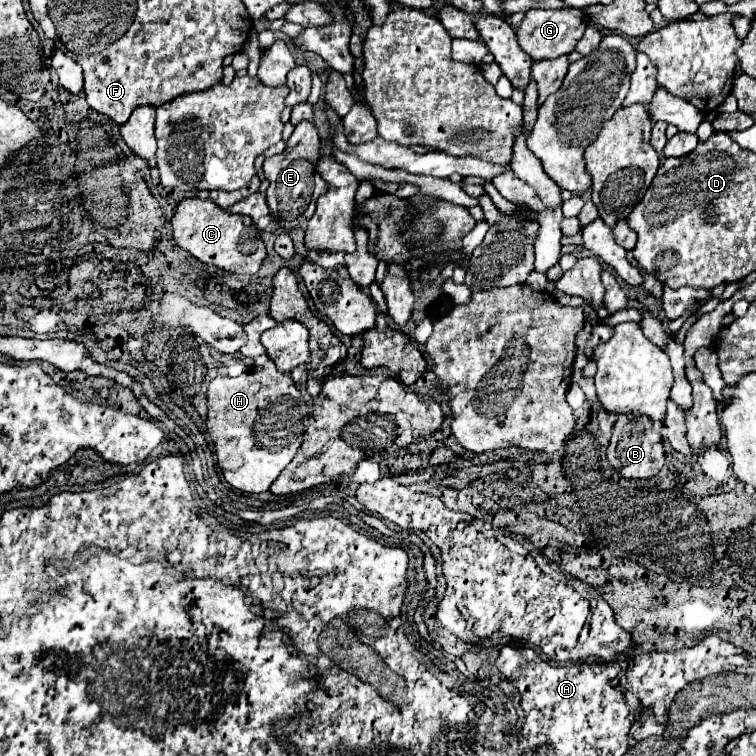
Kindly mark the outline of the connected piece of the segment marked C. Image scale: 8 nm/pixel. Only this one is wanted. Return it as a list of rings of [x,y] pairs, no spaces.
[[[200,198],[180,200],[172,216],[172,228],[174,240],[180,248],[188,250],[200,262],[212,264],[228,272],[252,276],[260,270],[260,264],[266,258],[266,248],[260,238],[258,226],[252,220],[248,220],[248,216],[232,216],[228,210],[220,208],[212,200]]]

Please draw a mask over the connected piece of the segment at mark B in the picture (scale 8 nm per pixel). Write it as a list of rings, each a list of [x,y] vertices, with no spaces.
[[[628,414],[618,416],[606,456],[608,456],[608,462],[612,464],[612,468],[616,468],[624,478],[656,476],[660,472],[660,468],[664,466],[664,458],[666,458],[664,454],[666,452],[664,452],[662,436],[654,430],[654,424],[652,424],[652,420],[648,420],[648,416],[628,416]]]

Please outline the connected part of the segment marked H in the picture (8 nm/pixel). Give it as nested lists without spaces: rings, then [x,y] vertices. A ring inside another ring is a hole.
[[[268,360],[264,366],[250,366],[240,376],[218,376],[208,386],[208,416],[206,416],[206,428],[212,436],[218,466],[226,478],[226,482],[242,492],[266,492],[272,482],[280,476],[280,472],[288,466],[288,462],[294,458],[296,450],[302,444],[302,434],[308,426],[310,408],[306,406],[302,392],[290,378],[290,374],[278,372]]]

